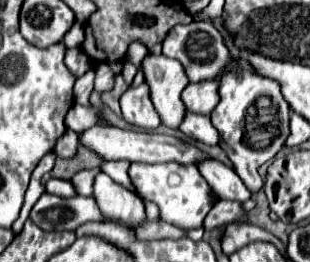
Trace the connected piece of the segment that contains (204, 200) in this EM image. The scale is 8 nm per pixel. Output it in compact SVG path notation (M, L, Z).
M131 163L129 175L137 193L159 205L161 219L181 229L203 227L203 219L213 205L209 195L211 187L207 187L207 181L203 179L197 167L183 167L179 163L153 163L153 165Z

